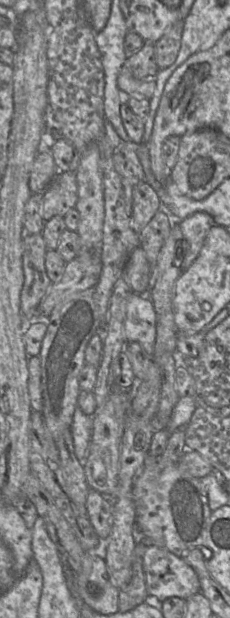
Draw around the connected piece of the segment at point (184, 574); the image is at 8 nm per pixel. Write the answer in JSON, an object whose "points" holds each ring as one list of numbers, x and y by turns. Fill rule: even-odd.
{"points":[[148,545,143,556,143,570,148,594,161,602,169,597,187,599,200,592,193,568,165,548]]}

